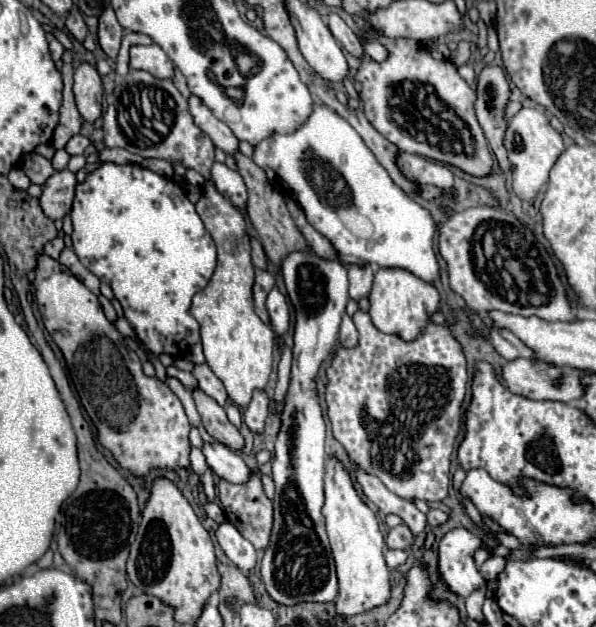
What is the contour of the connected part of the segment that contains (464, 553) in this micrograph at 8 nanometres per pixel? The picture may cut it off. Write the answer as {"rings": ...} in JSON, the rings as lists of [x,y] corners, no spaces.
{"rings":[[[466,528],[450,530],[440,542],[440,574],[458,596],[466,598],[486,584],[472,558],[478,546],[480,538]]]}

